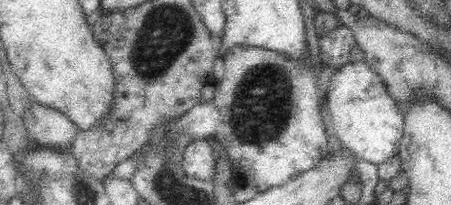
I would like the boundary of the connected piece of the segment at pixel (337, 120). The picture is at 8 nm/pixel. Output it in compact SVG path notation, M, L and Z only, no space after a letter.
M364 59L337 66L331 75L325 98L336 137L357 160L379 165L400 153L405 109L401 108L401 104L394 103L382 79Z

